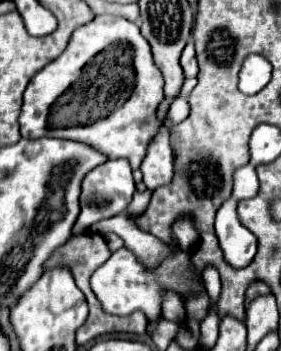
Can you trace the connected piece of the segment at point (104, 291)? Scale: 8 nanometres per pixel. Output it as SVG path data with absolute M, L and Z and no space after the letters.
M120 247L118 251L114 251L112 257L100 269L94 271L90 285L104 313L124 317L124 307L136 307L144 311L148 321L162 317L162 297L166 291L178 293L182 301L186 301L190 295L198 295L204 291L202 277L192 265L190 251L176 251L174 255L168 255L160 265L148 269L128 247Z

